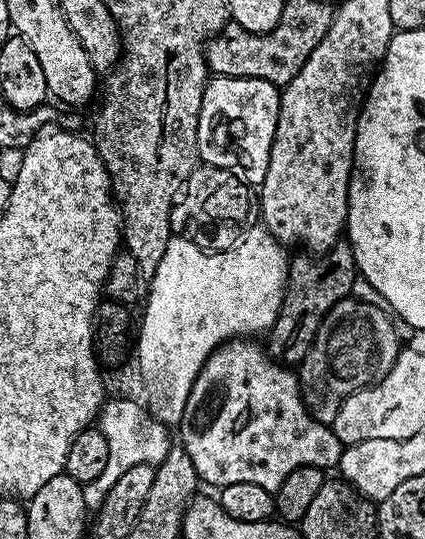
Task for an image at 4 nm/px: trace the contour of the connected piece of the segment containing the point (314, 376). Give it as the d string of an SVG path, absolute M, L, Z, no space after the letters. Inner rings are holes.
M355 298L340 300L326 314L302 365L302 371L304 371L302 384L307 389L303 393L304 403L315 420L331 425L343 397L354 394L360 388L377 383L394 366L401 352L402 343L391 319L393 320L393 317L383 307L367 304L365 300Z

